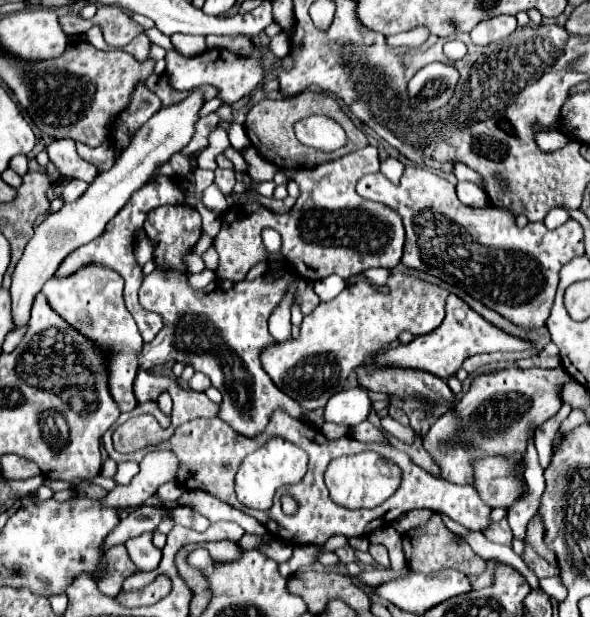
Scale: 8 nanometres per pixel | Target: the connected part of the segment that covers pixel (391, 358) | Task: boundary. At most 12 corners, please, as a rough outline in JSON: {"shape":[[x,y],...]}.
{"shape":[[458,295],[444,323],[376,357],[376,365],[456,375],[466,357],[526,351]]}

